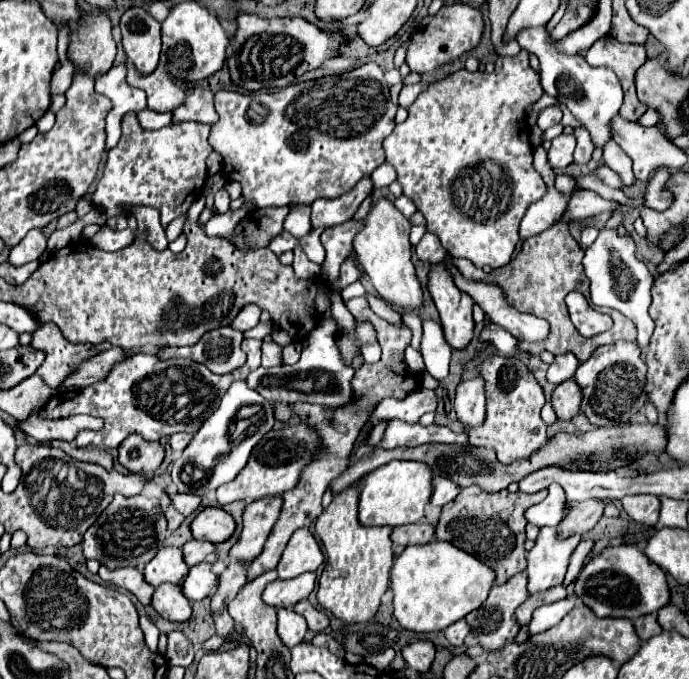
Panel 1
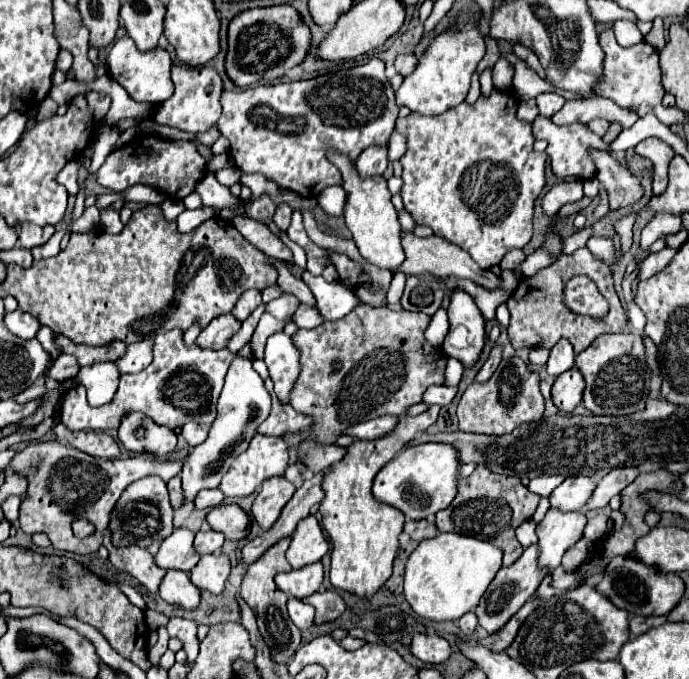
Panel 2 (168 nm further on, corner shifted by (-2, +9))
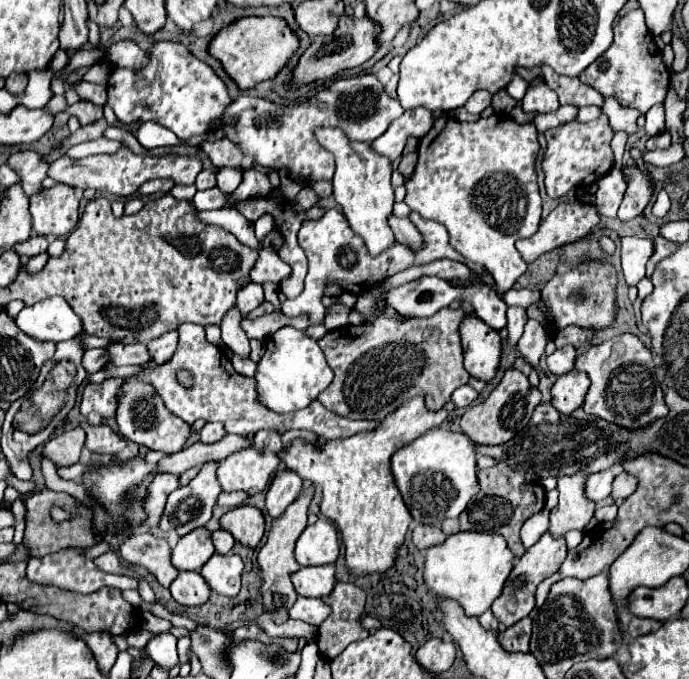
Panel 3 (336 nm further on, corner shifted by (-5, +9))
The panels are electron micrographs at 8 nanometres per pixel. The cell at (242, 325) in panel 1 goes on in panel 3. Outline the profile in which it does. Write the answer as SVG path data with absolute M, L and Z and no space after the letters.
M249 282L237 292L237 308L243 316L247 316L251 310L255 310L263 302L263 286Z

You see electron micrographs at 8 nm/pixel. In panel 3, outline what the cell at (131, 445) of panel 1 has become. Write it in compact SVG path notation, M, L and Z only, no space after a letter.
M129 378L129 382L125 382L125 390L121 390L121 398L117 402L115 418L119 424L119 432L127 440L143 444L149 450L161 450L167 454L179 452L191 432L191 426L175 414L171 414L161 402L161 398L153 394L153 386L149 386L147 382L137 382L137 378Z

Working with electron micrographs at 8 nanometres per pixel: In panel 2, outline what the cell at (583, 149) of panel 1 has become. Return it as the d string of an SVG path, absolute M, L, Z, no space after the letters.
M590 150L590 158L594 158L596 178L608 190L610 208L630 206L642 196L642 188L638 178L634 178L626 168L622 168L608 152Z

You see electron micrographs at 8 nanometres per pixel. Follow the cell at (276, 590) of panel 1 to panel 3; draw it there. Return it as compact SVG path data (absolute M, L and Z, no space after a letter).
M313 566L313 568L301 568L291 576L295 592L299 596L309 598L323 598L327 596L335 586L335 566Z

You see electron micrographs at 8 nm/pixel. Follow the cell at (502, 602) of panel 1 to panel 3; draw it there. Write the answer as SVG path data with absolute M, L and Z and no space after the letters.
M545 532L541 536L541 540L531 546L521 558L515 560L515 568L503 588L503 594L501 598L497 598L491 606L495 618L503 624L503 626L513 626L515 622L519 622L521 618L529 616L533 606L535 606L535 588L541 580L545 580L549 574L553 574L553 570L557 570L563 562L567 554L567 544L565 544L565 538L553 538L549 532Z

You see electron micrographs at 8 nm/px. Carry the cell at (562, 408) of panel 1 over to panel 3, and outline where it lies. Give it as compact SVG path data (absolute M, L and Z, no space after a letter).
M571 370L569 374L559 376L557 382L553 384L551 404L561 414L571 414L573 410L577 410L583 404L587 390L589 390L589 378L579 370Z

